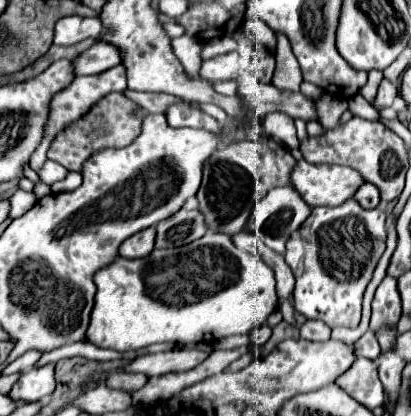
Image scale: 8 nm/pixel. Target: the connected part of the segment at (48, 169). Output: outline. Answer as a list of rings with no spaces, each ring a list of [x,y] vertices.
[[[48,162],[48,164],[46,164],[44,168],[40,168],[40,172],[38,172],[40,182],[52,180],[52,184],[54,184],[54,182],[58,182],[58,180],[64,180],[64,178],[66,178],[66,174],[68,174],[68,170],[66,170],[64,166],[56,164],[56,162]]]

